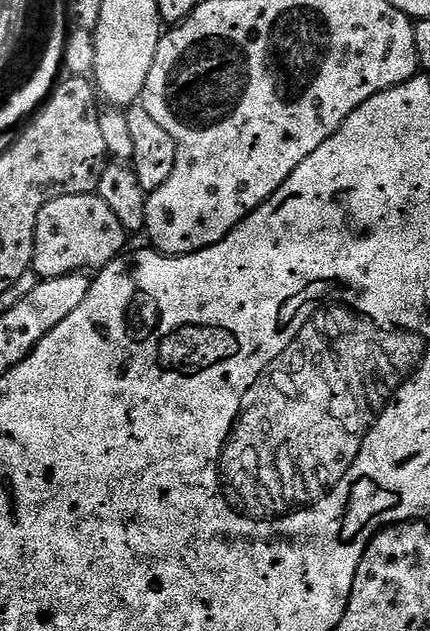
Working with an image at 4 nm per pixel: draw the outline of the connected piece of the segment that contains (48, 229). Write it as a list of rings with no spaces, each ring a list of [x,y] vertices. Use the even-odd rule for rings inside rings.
[[[64,194],[61,198],[50,200],[42,212],[38,212],[32,269],[40,280],[98,272],[125,253],[124,238],[126,232],[122,224],[118,224],[118,216],[114,216],[114,211],[99,194]]]

